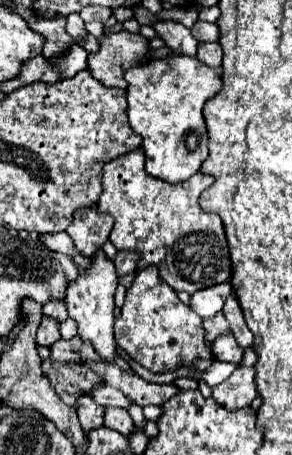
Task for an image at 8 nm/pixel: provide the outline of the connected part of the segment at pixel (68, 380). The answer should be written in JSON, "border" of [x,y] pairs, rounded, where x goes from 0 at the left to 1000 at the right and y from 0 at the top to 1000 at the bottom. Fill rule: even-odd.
{"border":[[[164,789],[144,798],[144,815],[171,833],[171,846],[192,855],[205,877],[240,895],[267,895],[274,864],[301,868],[315,855],[329,855],[329,846],[356,846],[356,837],[342,837],[308,807],[267,798],[185,798]]]}

